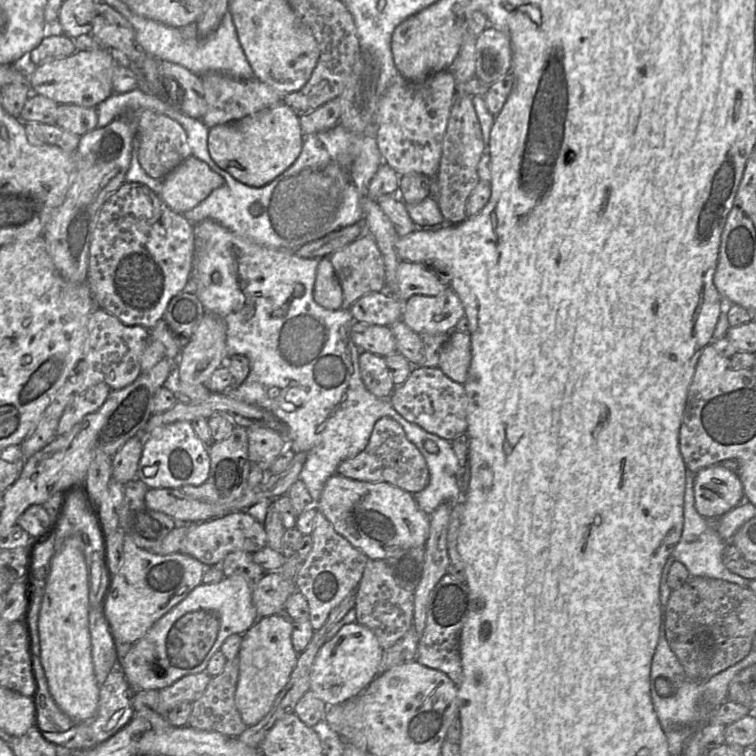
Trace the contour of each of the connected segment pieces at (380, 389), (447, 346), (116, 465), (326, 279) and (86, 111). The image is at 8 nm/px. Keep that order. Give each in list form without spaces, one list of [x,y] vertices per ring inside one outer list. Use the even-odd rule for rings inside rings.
[[[361,350],[359,369],[367,390],[378,398],[389,399],[394,390],[394,383],[384,357]]]
[[[456,330],[448,333],[448,338],[443,345],[438,367],[451,380],[464,384],[471,362],[471,338],[468,332]]]
[[[133,436],[112,457],[112,478],[121,484],[136,478],[144,440]]]
[[[324,257],[319,261],[313,298],[316,303],[329,310],[342,307],[342,288],[329,257]]]
[[[59,104],[55,124],[82,136],[97,127],[98,114],[94,107]]]

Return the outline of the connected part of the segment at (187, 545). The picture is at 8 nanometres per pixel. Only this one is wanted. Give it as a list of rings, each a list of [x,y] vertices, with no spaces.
[[[246,511],[233,512],[220,518],[187,525],[187,534],[179,552],[199,560],[206,566],[220,565],[231,552],[255,553],[267,546],[264,524],[259,523]]]

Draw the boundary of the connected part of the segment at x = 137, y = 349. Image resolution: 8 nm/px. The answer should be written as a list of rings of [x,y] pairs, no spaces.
[[[103,309],[93,310],[89,317],[88,335],[80,361],[44,410],[33,430],[20,444],[21,458],[24,462],[57,436],[56,430],[61,415],[74,395],[102,382],[112,390],[118,390],[136,380],[141,373],[140,360],[148,343],[148,335],[149,330],[145,327],[128,326]]]

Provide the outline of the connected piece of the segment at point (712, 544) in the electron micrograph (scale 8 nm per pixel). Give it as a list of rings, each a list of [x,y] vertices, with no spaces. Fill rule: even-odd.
[[[687,470],[684,492],[684,524],[681,538],[672,552],[673,558],[686,566],[690,576],[722,579],[741,587],[748,587],[750,580],[731,572],[723,563],[721,556],[726,542],[719,535],[715,522],[701,516],[695,508],[694,475]]]

